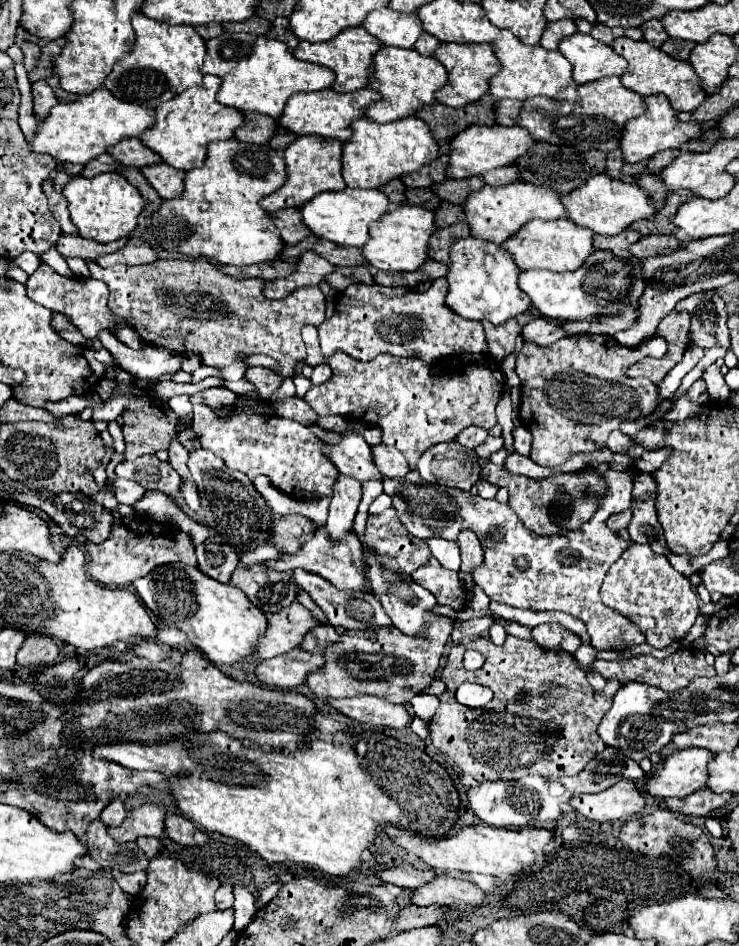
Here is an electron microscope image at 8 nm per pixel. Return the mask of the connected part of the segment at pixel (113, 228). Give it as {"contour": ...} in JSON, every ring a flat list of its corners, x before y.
{"contour":[[99,173,91,179,71,177,63,187,63,195,69,201,69,217,79,235,97,243,111,243,127,237,135,229,137,215,145,207,145,199,139,191,119,173]]}

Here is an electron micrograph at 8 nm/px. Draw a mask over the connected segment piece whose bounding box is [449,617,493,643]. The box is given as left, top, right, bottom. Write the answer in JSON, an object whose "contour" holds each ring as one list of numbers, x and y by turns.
{"contour":[[491,617,463,621,463,623,459,623,459,625,451,631,449,639,451,639,451,641,455,641,455,643,459,643,459,641,463,641,465,637,467,637,467,639,471,639,471,637,477,637,477,635,485,635,491,623,493,623,493,619,491,619]]}

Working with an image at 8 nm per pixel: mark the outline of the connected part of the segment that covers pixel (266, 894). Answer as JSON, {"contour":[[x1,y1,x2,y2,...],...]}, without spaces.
{"contour":[[276,882,263,889,260,894,256,897,256,907,261,908,264,907,267,903,269,903,269,901,271,901,271,899,273,899,273,897,277,895,280,887,281,884]]}

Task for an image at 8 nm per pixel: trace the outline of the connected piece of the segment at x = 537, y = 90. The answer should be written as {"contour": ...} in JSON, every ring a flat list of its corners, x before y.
{"contour":[[509,29,501,31,501,39,491,43,495,57,501,63,501,71,489,79,489,93,493,97,507,97,507,99,531,99,535,95,543,95,555,101,575,99,577,85,571,79,571,63,559,55,559,51,547,51,539,45,531,47,521,43]]}

